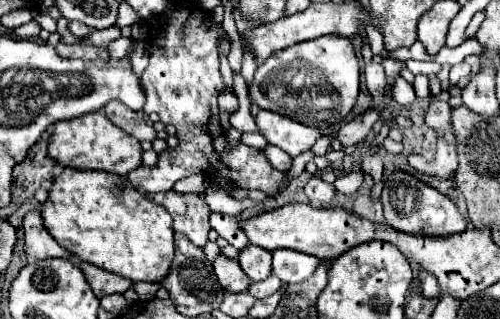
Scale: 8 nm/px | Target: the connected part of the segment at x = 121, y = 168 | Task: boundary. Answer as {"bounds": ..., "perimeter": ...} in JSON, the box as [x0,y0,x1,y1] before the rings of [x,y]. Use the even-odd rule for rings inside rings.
{"bounds":[49,113,141,175],"perimeter":[[[87,113],[73,121],[57,121],[49,139],[49,157],[63,167],[127,175],[141,165],[139,141],[115,127],[103,113]]]}

